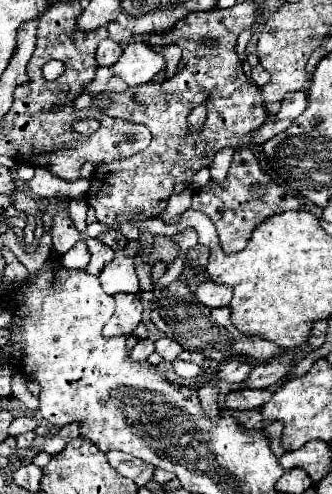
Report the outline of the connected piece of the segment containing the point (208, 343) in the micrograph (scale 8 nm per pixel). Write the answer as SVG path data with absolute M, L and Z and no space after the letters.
M176 279L170 285L166 285L160 291L160 295L156 297L154 309L150 313L150 321L156 325L158 331L162 331L166 337L180 343L186 351L192 351L192 353L200 351L208 359L222 361L222 359L228 359L230 355L232 357L248 355L248 357L264 363L264 361L270 361L284 353L278 345L274 345L258 335L240 333L230 319L232 319L230 307L216 307L216 309L204 307L202 303L198 303L198 299L194 297L194 291L190 289L190 285L184 279Z

